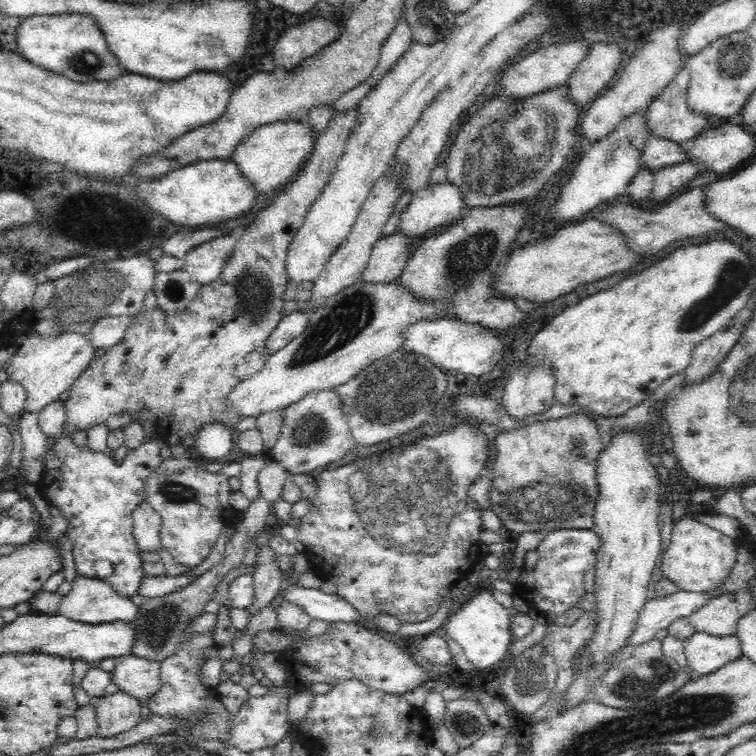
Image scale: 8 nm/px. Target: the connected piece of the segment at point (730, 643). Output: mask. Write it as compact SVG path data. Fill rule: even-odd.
M695 632L684 640L684 654L688 667L696 677L716 672L725 664L742 656L736 635L712 636Z

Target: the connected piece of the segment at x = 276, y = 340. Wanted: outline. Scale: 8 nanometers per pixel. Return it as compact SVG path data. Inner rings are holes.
M299 310L282 317L274 332L271 332L268 337L265 344L265 354L272 356L297 336L300 336L305 331L308 320L309 313Z

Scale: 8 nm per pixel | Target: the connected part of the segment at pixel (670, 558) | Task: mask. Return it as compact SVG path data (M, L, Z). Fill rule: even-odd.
M684 516L673 524L670 542L660 559L663 578L670 580L679 590L692 593L714 591L724 580L737 556L736 540L718 530L700 524L694 517Z

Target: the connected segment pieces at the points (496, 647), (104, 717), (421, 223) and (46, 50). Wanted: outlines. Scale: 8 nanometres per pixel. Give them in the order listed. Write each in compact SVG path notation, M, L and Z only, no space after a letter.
M480 589L456 607L447 618L443 632L456 640L464 656L476 670L487 670L502 660L511 650L511 644L515 640L511 631L511 616L511 609L498 603L494 593L492 594L489 589Z
M119 690L117 693L103 697L96 705L96 718L100 727L98 736L102 739L110 739L119 736L122 732L129 732L132 728L136 728L135 726L142 722L141 707L138 698L124 691Z
M449 182L428 184L413 193L410 204L401 214L397 232L411 238L422 238L432 228L461 220L462 209L463 194L457 186Z
M62 13L61 15L33 16L20 22L16 29L16 52L35 66L54 71L78 83L116 79L126 74L118 65L114 52L109 50L103 32L92 15Z

